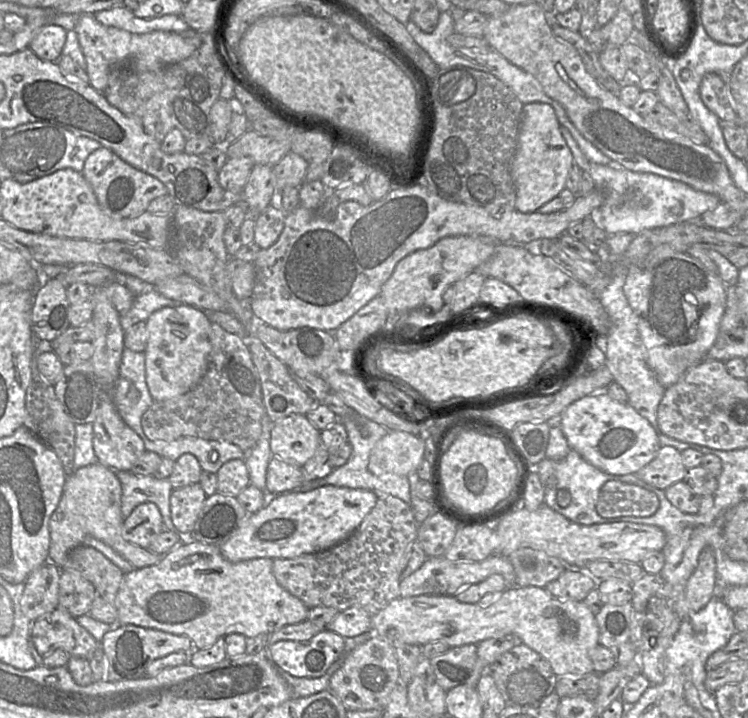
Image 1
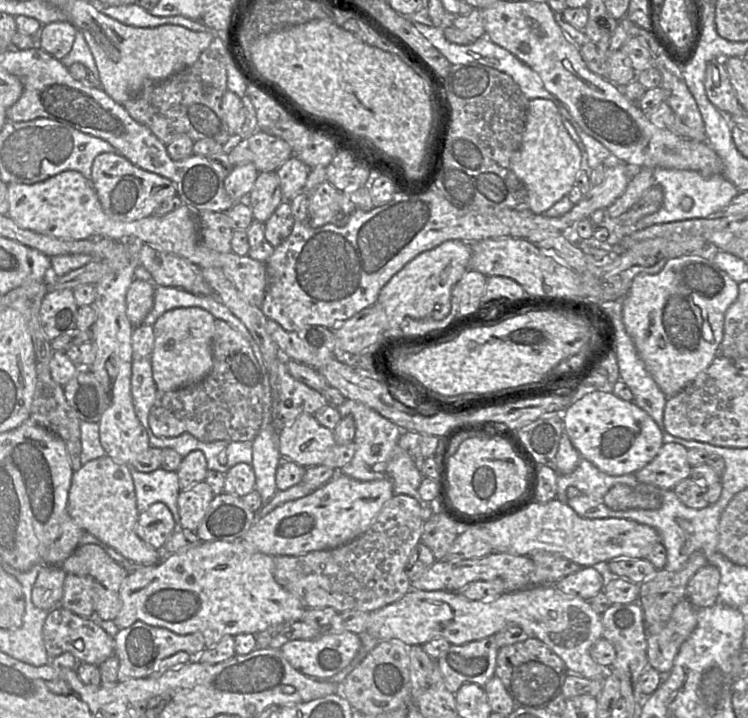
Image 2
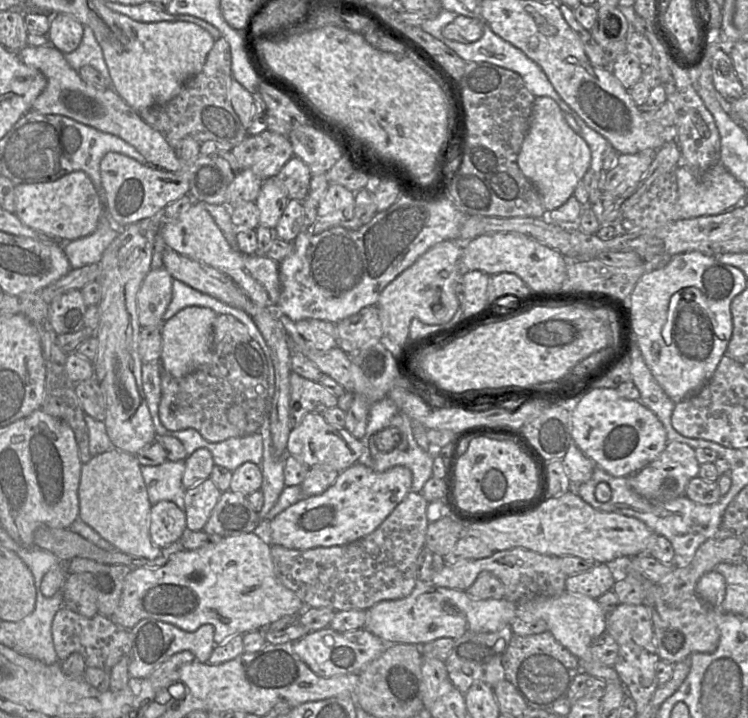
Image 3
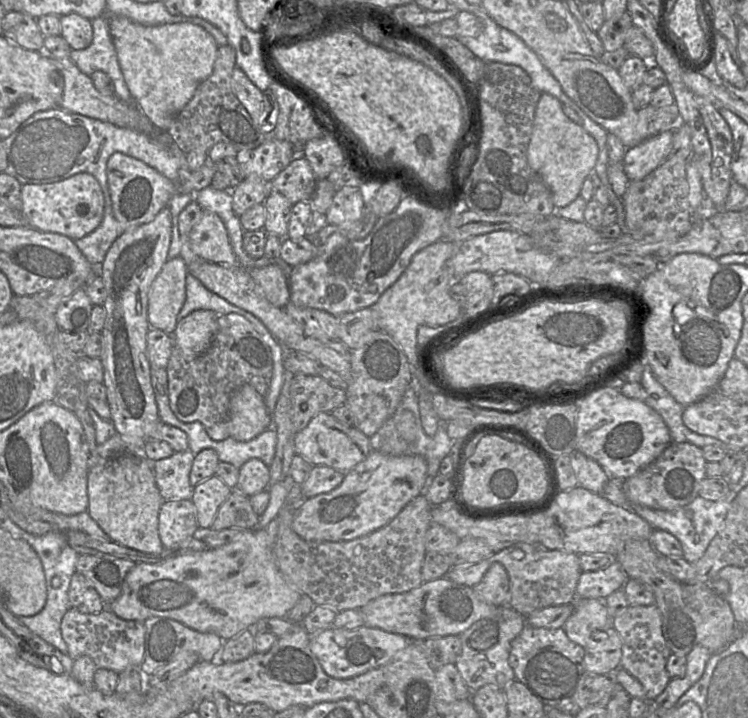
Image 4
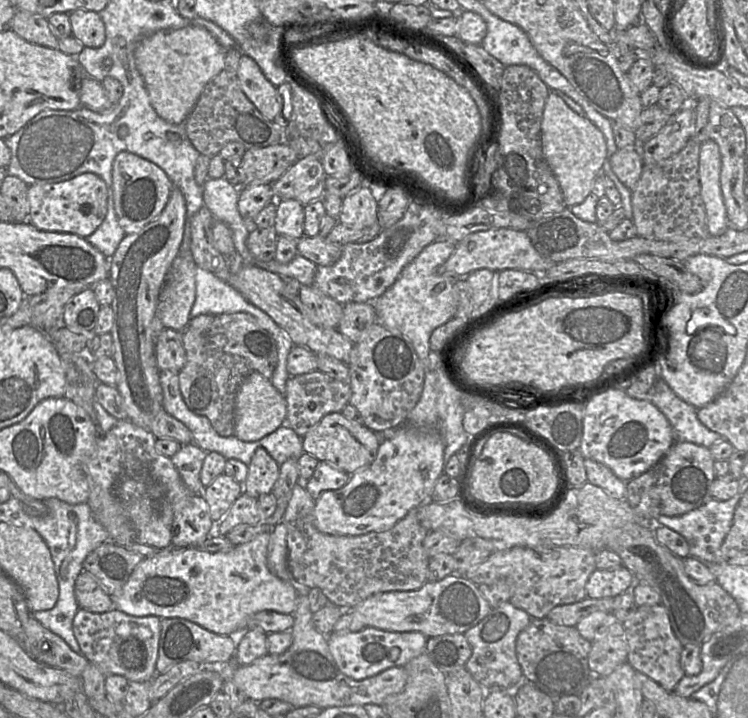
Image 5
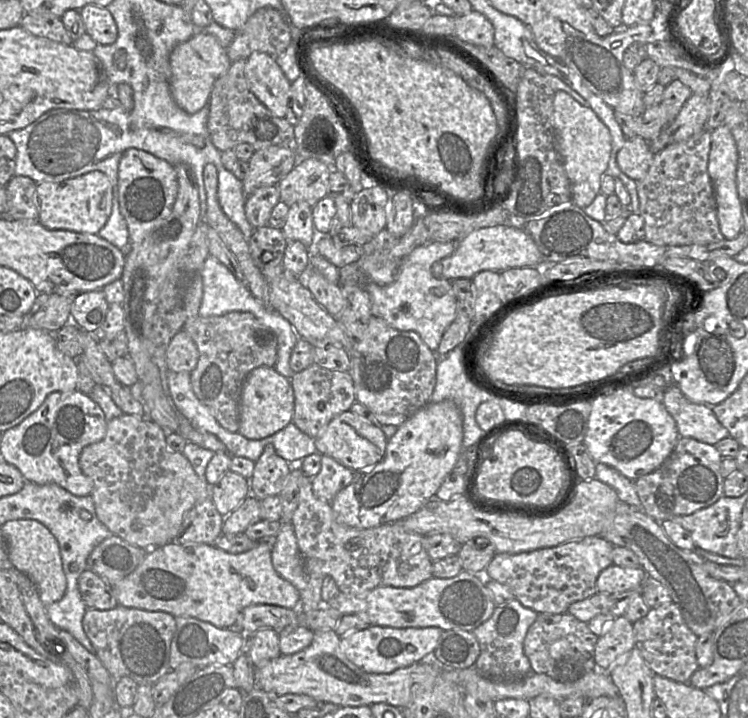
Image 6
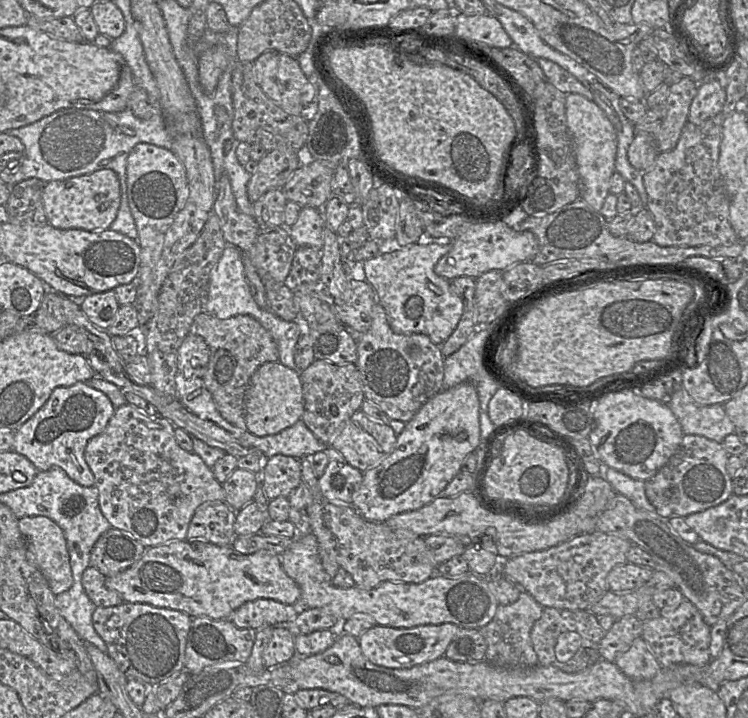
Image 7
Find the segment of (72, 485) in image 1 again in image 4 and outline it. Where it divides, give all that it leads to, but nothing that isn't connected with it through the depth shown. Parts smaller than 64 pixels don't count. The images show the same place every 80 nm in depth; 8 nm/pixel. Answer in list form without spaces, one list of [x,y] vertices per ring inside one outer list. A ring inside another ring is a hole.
[[[123,454],[91,467],[87,512],[110,540],[142,553],[159,554],[164,550],[158,531],[159,511],[165,500],[155,484],[152,463],[143,455]]]

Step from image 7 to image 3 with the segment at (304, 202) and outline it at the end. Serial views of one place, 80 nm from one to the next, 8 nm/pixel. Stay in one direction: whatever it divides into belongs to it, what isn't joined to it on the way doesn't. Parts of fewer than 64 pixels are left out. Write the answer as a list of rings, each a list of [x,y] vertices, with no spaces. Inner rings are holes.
[[[293,156],[276,178],[286,190],[289,200],[303,201],[307,197],[312,174],[309,167],[298,157]]]

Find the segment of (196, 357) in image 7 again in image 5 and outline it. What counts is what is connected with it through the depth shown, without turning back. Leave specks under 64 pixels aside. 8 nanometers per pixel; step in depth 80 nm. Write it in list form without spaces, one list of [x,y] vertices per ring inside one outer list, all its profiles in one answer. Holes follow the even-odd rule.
[[[163,329],[157,337],[155,358],[159,370],[179,372],[186,362],[183,331]]]

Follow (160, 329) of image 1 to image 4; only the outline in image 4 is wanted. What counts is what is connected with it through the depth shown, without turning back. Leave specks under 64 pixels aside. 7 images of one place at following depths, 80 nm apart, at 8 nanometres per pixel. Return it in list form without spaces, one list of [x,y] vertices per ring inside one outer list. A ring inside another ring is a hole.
[[[195,310],[180,319],[172,334],[175,349],[191,361],[210,347],[217,330],[218,315],[210,310]]]

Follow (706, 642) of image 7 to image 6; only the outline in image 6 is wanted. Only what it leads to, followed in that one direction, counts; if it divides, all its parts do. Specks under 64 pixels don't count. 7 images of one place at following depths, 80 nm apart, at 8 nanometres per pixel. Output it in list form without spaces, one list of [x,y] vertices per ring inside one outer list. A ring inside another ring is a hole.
[[[665,603],[651,608],[646,616],[633,623],[635,648],[655,675],[679,683],[688,683],[699,669],[695,645],[698,636],[687,626],[679,608],[674,603]]]

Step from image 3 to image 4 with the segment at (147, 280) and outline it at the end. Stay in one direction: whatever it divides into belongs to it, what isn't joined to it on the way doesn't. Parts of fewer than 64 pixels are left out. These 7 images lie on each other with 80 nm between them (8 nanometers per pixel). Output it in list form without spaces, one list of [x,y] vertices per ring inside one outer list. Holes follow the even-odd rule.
[[[181,255],[168,259],[148,293],[148,321],[152,329],[173,334],[186,300],[188,267]]]

